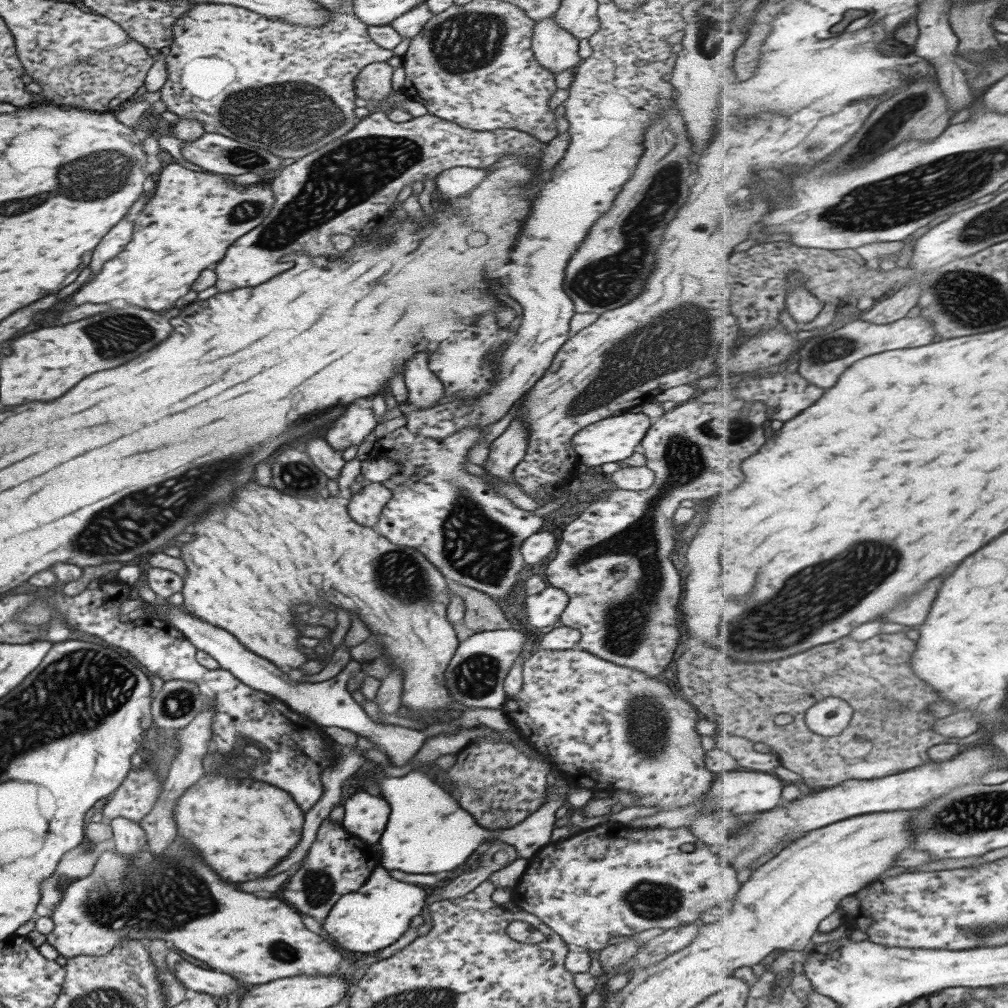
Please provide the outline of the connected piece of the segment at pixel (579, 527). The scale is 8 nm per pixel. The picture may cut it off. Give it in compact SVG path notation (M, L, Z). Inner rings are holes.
M715 397L706 398L703 404L682 402L681 406L677 404L675 408L656 417L638 444L646 467L653 471L651 486L641 491L615 488L604 491L565 526L561 532L557 553L553 560L547 563L544 573L549 584L560 588L567 596L568 603L559 622L567 628L579 631L580 639L576 648L601 660L633 668L651 677L667 668L679 640L677 604L681 592L681 578L677 576L677 570L669 560L675 544L676 530L671 517L681 500L695 502L695 498L709 498L717 492L731 492L745 480L745 474L741 472L741 462L757 454L759 448L767 442L763 424L770 416L767 416L768 406L761 401L748 401L742 405L741 412L749 414L749 424L753 428L743 440L735 440L730 436L721 438L701 432L701 424L707 422L707 414L715 412Z

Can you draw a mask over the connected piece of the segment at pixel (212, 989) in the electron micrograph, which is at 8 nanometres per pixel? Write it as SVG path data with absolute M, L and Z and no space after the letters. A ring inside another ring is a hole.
M178 957L177 961L179 963L177 963L173 975L187 990L219 998L220 996L226 997L234 994L240 988L240 981L228 974L203 969Z

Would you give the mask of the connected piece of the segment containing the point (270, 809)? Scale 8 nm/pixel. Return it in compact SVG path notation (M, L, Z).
M203 776L175 804L179 838L197 850L203 862L227 882L247 882L267 874L301 838L303 816L291 796L265 782Z

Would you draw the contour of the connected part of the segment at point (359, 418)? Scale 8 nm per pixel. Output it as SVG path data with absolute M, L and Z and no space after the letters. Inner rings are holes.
M349 404L343 416L333 424L333 428L327 430L325 440L333 450L343 452L347 446L361 444L363 438L373 430L376 419L373 411L367 408L359 408L357 404Z

